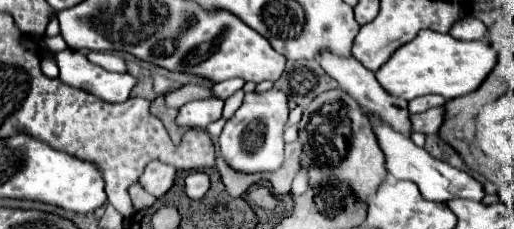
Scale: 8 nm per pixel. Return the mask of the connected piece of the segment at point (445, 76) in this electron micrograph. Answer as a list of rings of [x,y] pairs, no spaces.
[[[422,31],[414,41],[406,47],[398,49],[392,59],[388,59],[376,73],[378,83],[386,87],[388,93],[402,97],[406,101],[422,97],[422,95],[442,95],[446,101],[468,95],[476,91],[484,79],[490,75],[498,61],[498,51],[490,45],[490,41],[460,41],[452,35],[444,35],[438,31]]]

